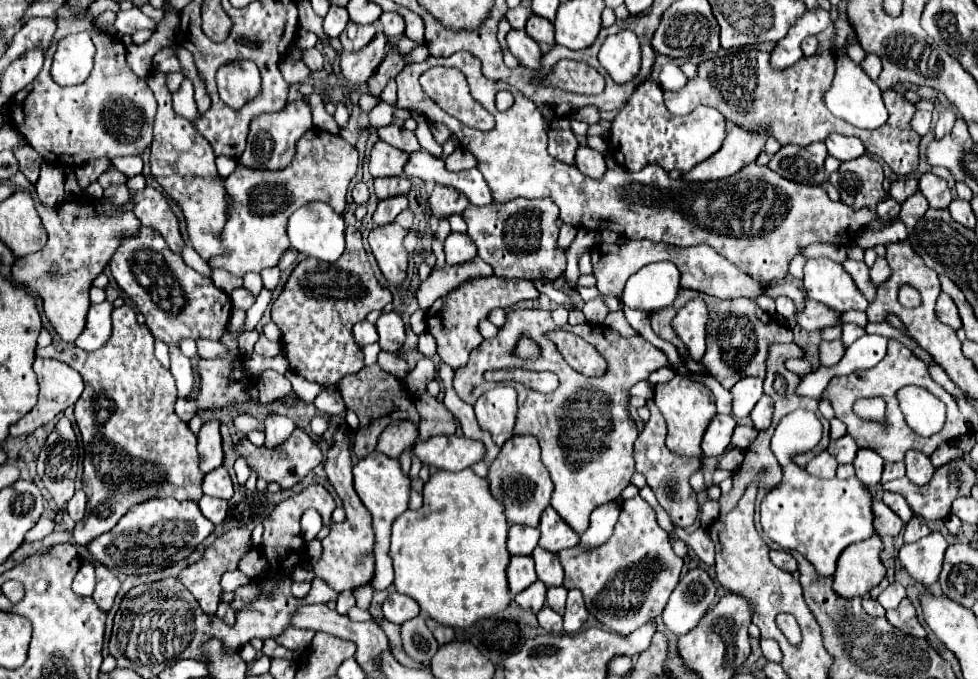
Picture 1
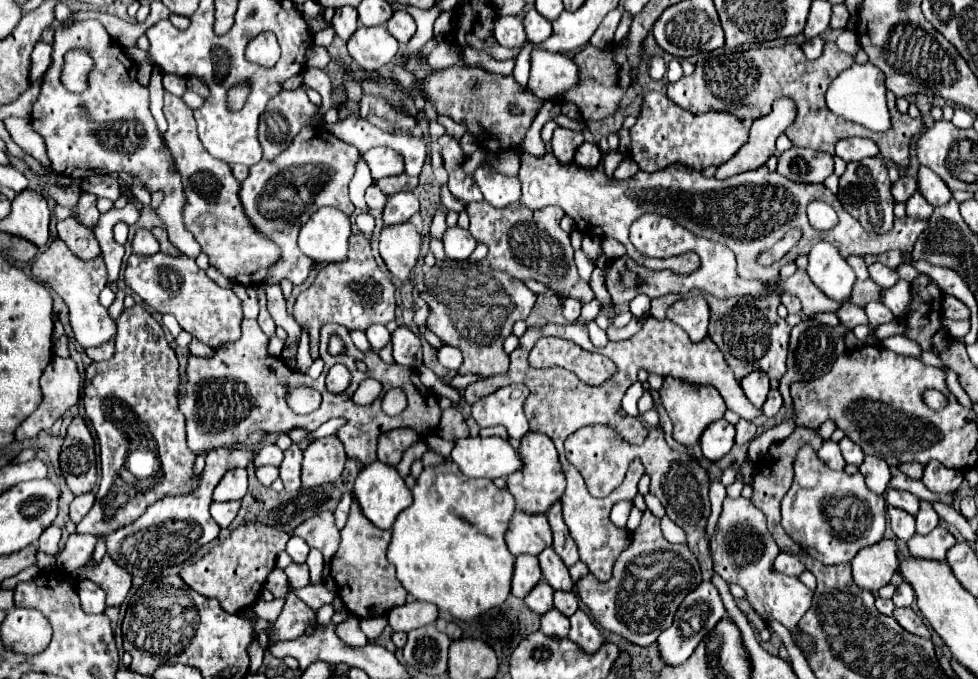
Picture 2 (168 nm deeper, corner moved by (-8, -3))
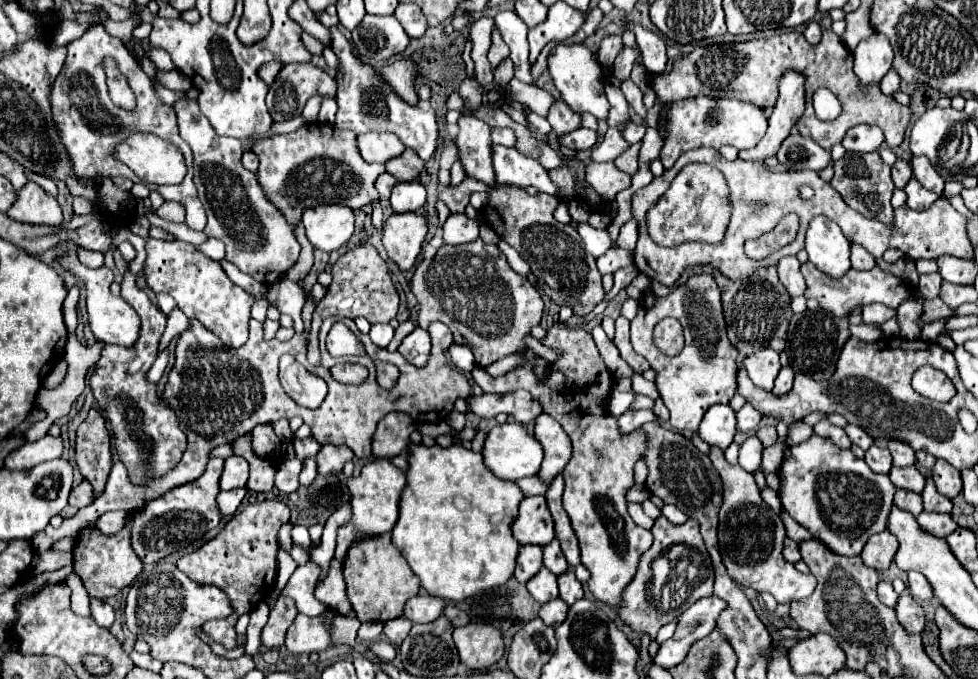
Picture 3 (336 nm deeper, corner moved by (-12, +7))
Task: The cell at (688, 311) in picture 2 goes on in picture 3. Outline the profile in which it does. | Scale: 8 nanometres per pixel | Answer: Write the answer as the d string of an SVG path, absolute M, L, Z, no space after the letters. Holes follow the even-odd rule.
M708 274L690 276L686 284L676 286L676 290L666 298L648 296L642 300L638 316L630 322L630 342L636 354L644 356L658 372L656 386L666 408L670 410L670 426L678 432L698 432L698 424L702 422L706 410L714 404L726 404L736 392L736 368L740 360L736 348L726 336L720 290L714 278ZM662 316L674 316L684 328L686 346L676 358L656 350L652 342L652 328L662 320Z

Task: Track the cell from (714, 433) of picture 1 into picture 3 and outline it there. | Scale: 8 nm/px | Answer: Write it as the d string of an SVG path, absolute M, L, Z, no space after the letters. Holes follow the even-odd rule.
M722 404L708 408L708 412L704 414L704 420L700 422L698 434L710 446L718 446L720 450L726 450L736 434L734 410L730 406L722 406Z

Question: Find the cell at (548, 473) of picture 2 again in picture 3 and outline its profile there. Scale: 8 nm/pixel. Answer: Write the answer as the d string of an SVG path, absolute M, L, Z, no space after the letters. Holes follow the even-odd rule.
M540 414L536 418L534 436L544 448L544 462L536 476L542 482L550 484L552 478L556 478L556 474L560 474L570 460L570 454L572 454L570 438L564 432L564 428L548 414Z

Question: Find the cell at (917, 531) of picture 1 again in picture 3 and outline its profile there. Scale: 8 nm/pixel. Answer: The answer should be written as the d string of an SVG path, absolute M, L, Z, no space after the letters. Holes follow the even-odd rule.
M926 480L922 500L924 500L924 510L926 512L952 512L952 502L936 490L932 480Z

